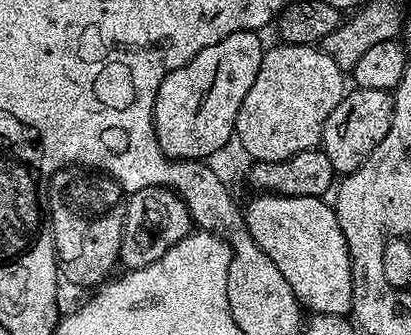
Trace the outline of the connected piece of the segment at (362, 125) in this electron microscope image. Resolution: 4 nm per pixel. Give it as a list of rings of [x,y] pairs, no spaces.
[[[353,87],[344,100],[334,106],[334,114],[326,118],[322,151],[326,158],[330,158],[333,173],[347,174],[363,166],[366,158],[374,154],[378,142],[386,138],[386,130],[390,130],[393,118],[394,96],[391,91]]]

